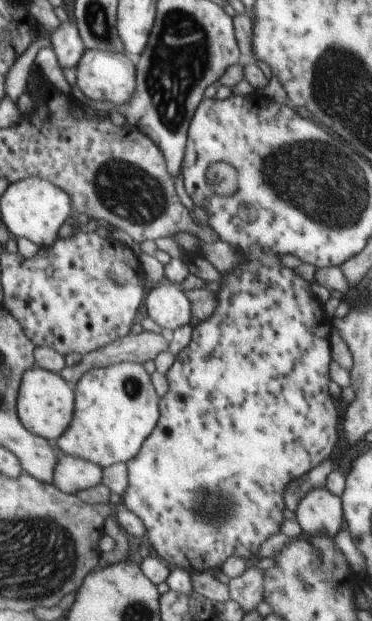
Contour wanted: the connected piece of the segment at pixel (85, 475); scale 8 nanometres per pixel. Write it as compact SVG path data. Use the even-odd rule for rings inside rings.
M55 442L51 443L57 450L57 464L55 464L55 474L53 474L53 485L56 488L66 494L76 494L101 484L104 468L93 462L64 454Z

